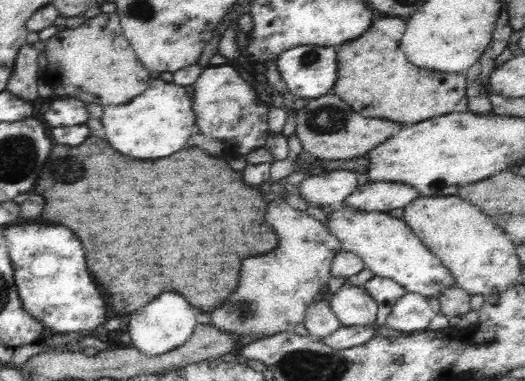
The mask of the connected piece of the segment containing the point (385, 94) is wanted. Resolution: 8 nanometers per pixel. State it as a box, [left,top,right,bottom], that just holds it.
[333,17,466,125]

